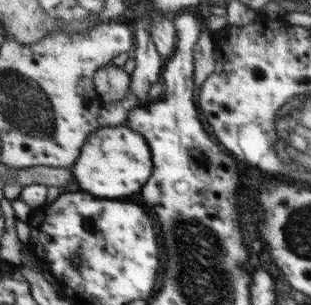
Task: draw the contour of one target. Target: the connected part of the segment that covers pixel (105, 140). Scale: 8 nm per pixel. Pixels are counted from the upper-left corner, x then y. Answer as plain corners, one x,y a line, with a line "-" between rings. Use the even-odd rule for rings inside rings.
124,125
100,127
90,134
89,140
83,145
83,154
79,153
79,160
75,161
71,170
73,186
83,188
97,198
121,198
139,194
154,172
150,143
147,138
143,138
143,134

